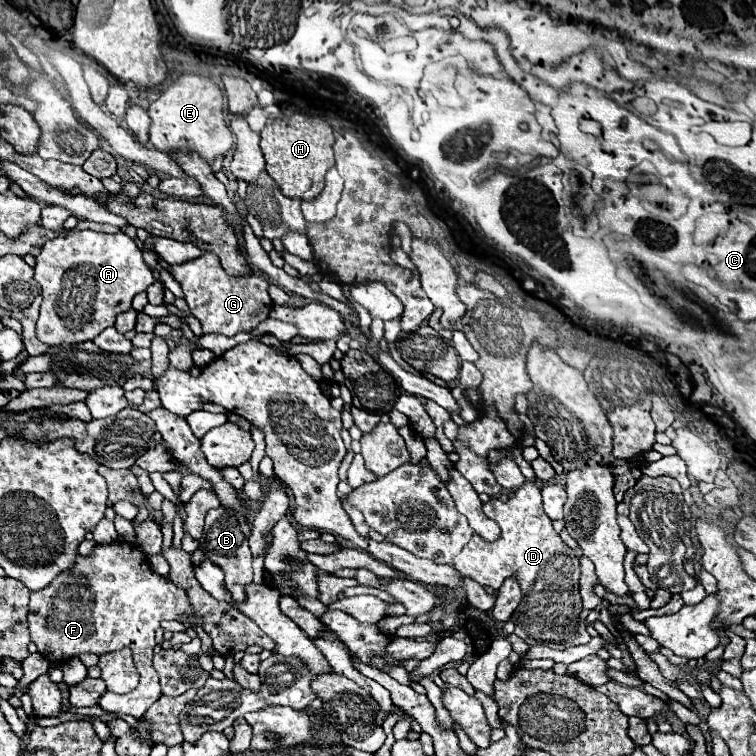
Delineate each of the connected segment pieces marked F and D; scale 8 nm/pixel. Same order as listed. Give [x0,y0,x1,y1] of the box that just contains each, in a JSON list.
[[29,540,203,718],[453,482,589,650]]

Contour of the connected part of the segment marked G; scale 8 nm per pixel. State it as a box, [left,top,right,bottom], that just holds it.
[169,252,273,336]

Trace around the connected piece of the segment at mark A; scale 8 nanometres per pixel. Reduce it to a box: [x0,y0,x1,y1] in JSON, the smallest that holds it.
[35,230,155,346]

